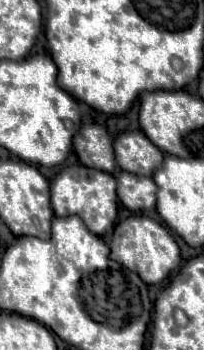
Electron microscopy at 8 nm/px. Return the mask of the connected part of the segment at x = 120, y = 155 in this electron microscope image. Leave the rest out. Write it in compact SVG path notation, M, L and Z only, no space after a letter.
M121 133L113 141L117 165L135 175L153 175L163 163L163 153L141 133Z

